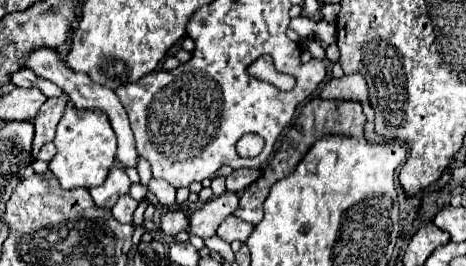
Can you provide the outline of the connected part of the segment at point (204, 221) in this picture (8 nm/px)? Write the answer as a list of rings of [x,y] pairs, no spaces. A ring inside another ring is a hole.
[[[223,194],[211,202],[207,202],[203,208],[195,210],[191,216],[189,216],[189,222],[191,222],[191,232],[199,238],[211,238],[217,234],[217,228],[219,224],[231,216],[235,210],[239,208],[239,198],[237,194]]]

